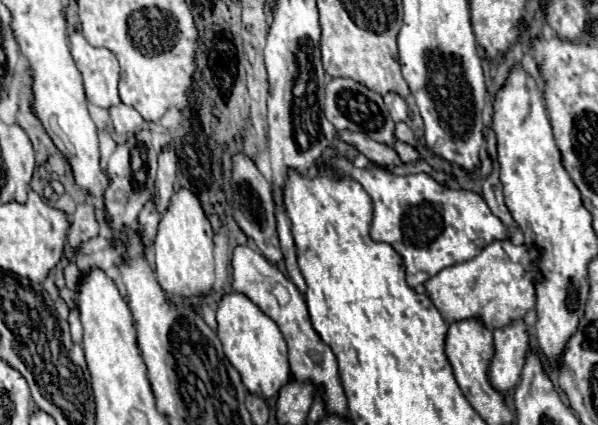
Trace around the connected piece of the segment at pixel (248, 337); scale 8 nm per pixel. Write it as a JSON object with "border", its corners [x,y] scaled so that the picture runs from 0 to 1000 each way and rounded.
{"border":[[[398,687],[371,701],[361,729],[361,753],[365,795],[375,814],[375,833],[385,856],[401,875],[405,904],[415,913],[415,922],[441,941],[462,936],[468,913],[478,908],[488,889],[478,800],[465,767],[445,739],[438,739],[428,715],[421,715],[408,692]]]}

